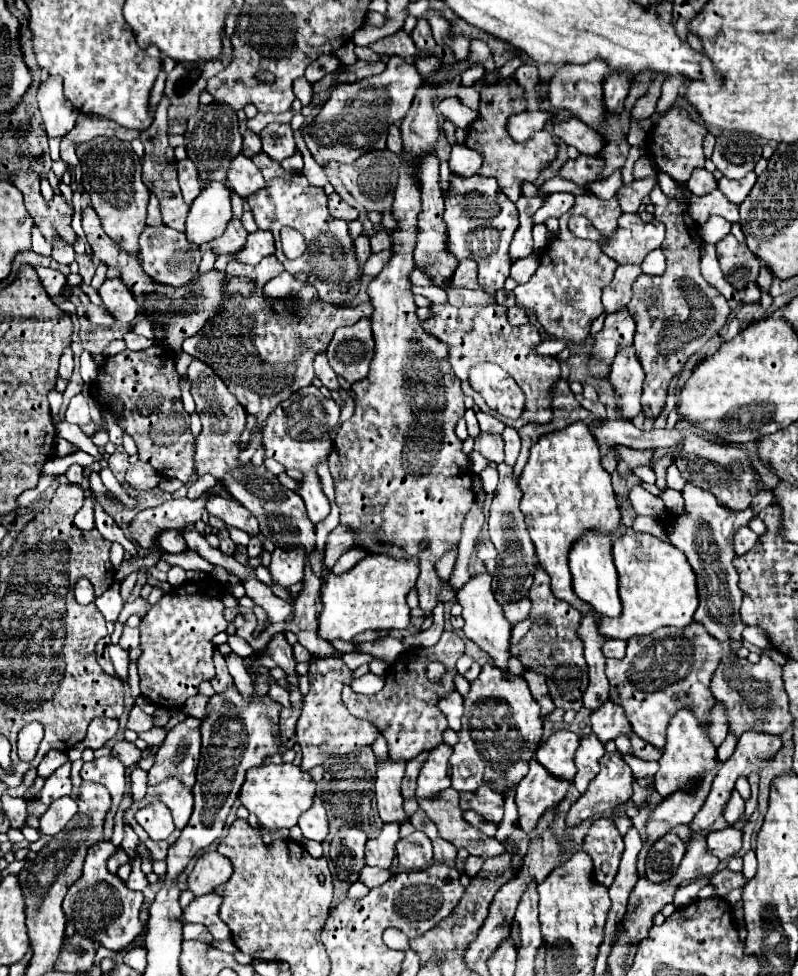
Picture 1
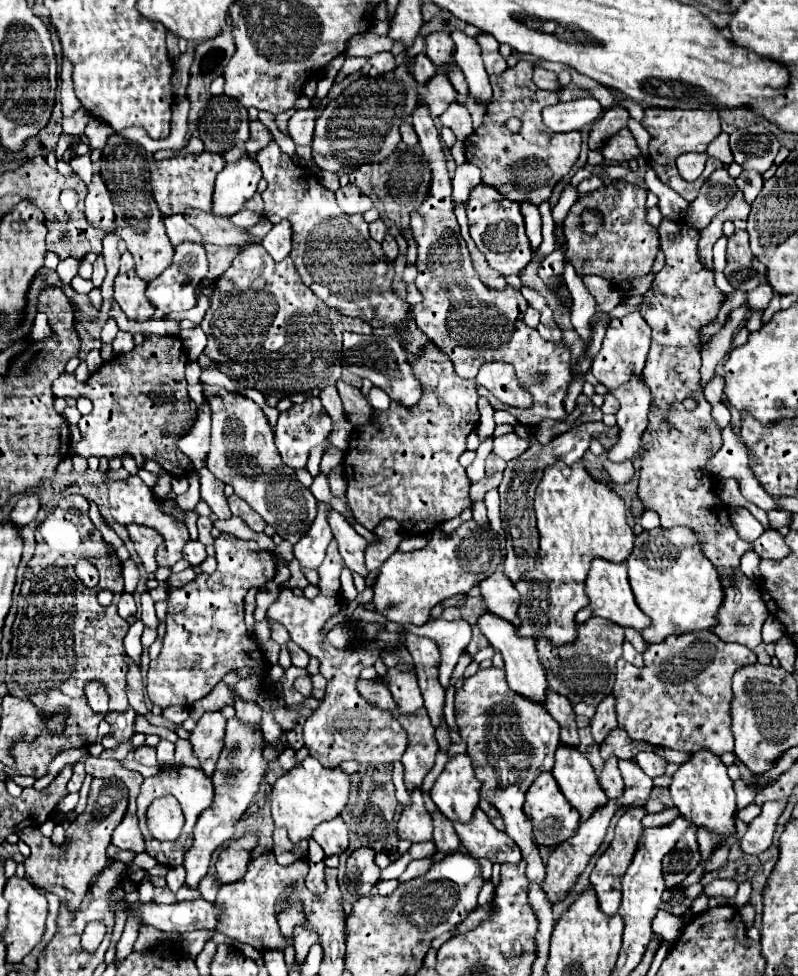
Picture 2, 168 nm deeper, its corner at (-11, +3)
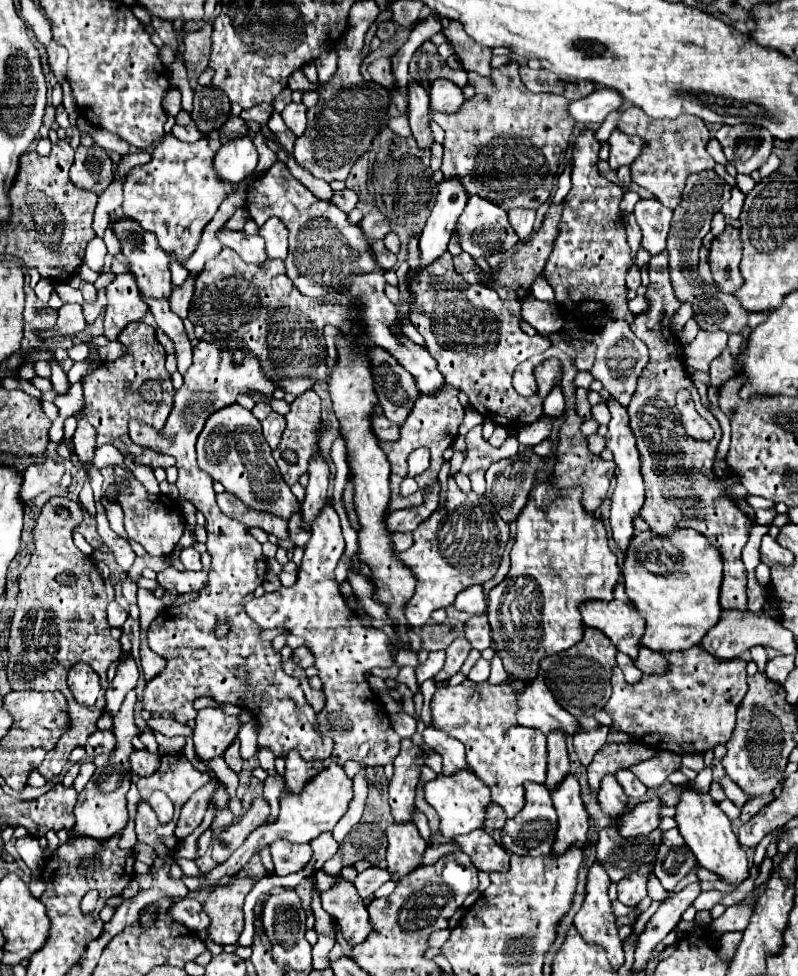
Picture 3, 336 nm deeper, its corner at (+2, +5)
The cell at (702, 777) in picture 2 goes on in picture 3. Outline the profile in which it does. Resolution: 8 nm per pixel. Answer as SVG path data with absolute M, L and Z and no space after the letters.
M683 783L681 793L679 793L679 803L675 805L675 811L677 811L675 821L677 821L679 833L683 835L689 849L695 853L697 863L701 867L719 873L721 879L725 879L733 885L739 885L741 881L745 881L749 877L747 855L741 849L735 833L731 831L731 821L721 811L719 803L713 801L713 797L709 793L697 791L695 787L691 787L691 783Z

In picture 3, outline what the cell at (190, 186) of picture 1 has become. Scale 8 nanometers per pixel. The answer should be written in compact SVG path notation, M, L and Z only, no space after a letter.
M167 133L153 149L153 159L147 165L133 167L123 183L125 217L139 221L143 229L153 231L159 245L167 253L175 253L179 261L189 259L189 255L195 251L203 227L213 219L227 195L225 185L211 169L213 155L215 153L205 137L195 143L183 143Z

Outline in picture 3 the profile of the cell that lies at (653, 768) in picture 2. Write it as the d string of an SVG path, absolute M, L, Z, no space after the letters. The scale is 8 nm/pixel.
M655 751L655 755L651 759L631 765L629 771L633 771L643 781L643 785L659 787L667 779L669 773L679 769L679 765L681 765L679 755L665 753L665 751Z

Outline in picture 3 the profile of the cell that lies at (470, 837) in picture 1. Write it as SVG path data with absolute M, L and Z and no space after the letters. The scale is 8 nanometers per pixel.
M475 829L467 835L459 835L455 837L455 841L459 843L459 849L471 857L477 869L487 871L487 873L509 869L507 851L503 851L503 845L497 843L483 829Z

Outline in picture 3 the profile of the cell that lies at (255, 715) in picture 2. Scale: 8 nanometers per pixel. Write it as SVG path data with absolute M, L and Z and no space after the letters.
M235 741L231 747L227 747L227 753L223 753L223 759L235 773L241 771L243 759L241 759L241 753L239 753L239 741Z

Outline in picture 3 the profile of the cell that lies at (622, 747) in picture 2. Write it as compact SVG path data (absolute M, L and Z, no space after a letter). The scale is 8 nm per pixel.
M637 741L605 743L603 751L599 751L599 755L595 755L595 759L591 761L591 767L587 767L591 791L597 793L599 783L605 773L615 773L617 769L627 769L639 761L653 757L653 753L655 753L653 747L645 747L643 743L637 743Z

